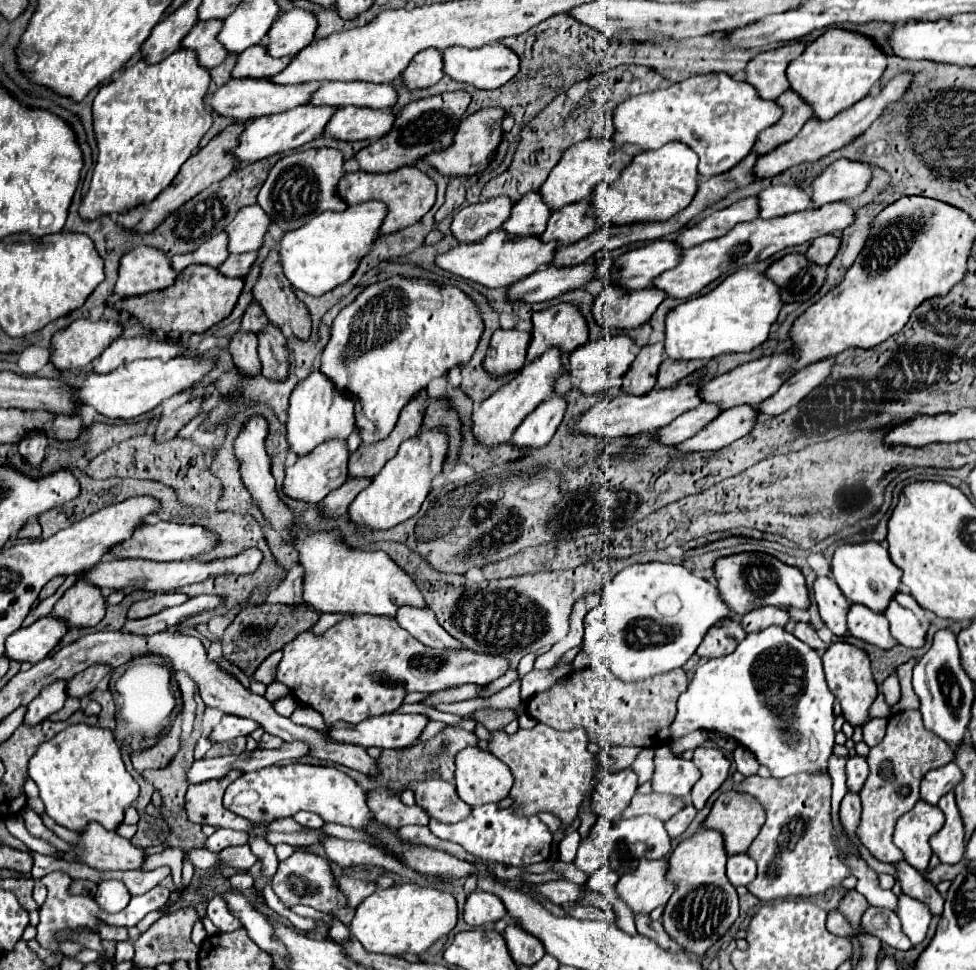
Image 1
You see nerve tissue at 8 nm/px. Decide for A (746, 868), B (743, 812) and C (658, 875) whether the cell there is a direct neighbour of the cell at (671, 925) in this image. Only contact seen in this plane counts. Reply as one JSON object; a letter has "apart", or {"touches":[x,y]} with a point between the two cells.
{"A":{"touches":[726,873]},"B":{"touches":[721,835]},"C":{"touches":[671,881]}}

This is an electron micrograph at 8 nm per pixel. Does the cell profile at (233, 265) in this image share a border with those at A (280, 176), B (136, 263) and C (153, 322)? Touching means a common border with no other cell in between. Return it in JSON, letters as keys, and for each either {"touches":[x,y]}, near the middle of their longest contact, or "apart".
{"A":"apart","B":"apart","C":{"touches":[228,275]}}

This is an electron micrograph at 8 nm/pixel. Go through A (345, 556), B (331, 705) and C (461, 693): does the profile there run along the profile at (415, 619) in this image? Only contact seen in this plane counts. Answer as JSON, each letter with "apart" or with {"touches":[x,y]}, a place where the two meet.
{"A":{"touches":[409,606]},"B":{"touches":[423,643]},"C":"apart"}

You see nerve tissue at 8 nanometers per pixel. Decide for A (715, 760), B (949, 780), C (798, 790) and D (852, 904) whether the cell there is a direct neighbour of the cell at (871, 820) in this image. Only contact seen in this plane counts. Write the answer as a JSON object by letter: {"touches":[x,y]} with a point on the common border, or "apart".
{"A":"apart","B":{"touches":[930,771]},"C":"apart","D":"apart"}

